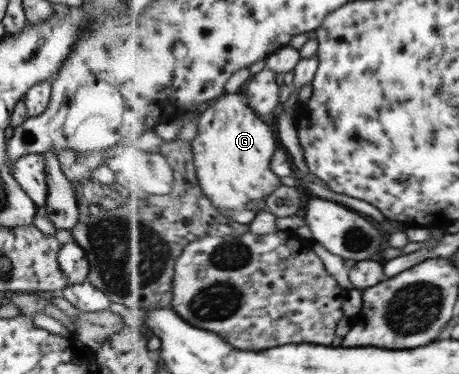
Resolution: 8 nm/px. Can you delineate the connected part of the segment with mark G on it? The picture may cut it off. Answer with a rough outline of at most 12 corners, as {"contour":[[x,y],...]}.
{"contour":[[237,93],[201,114],[192,149],[215,207],[282,186],[279,144]]}

